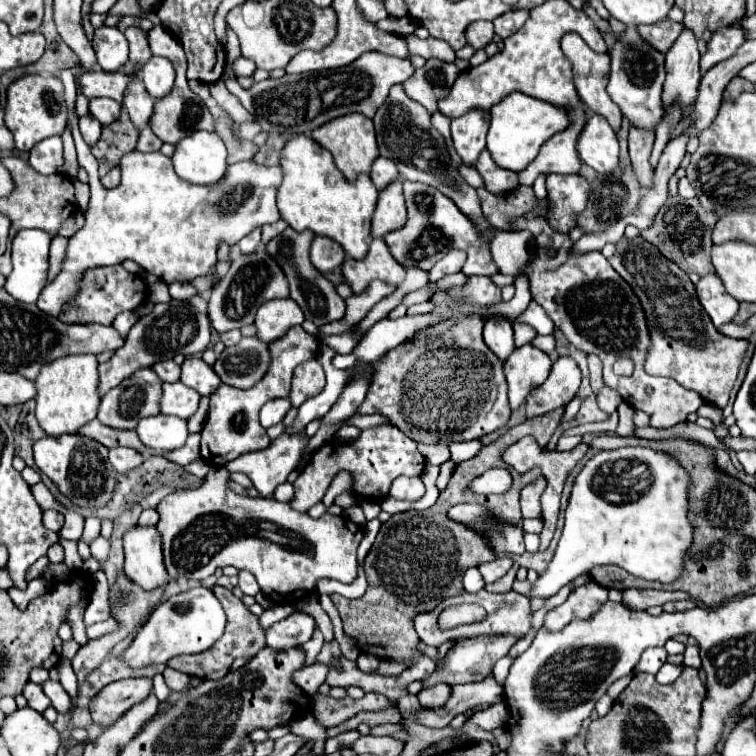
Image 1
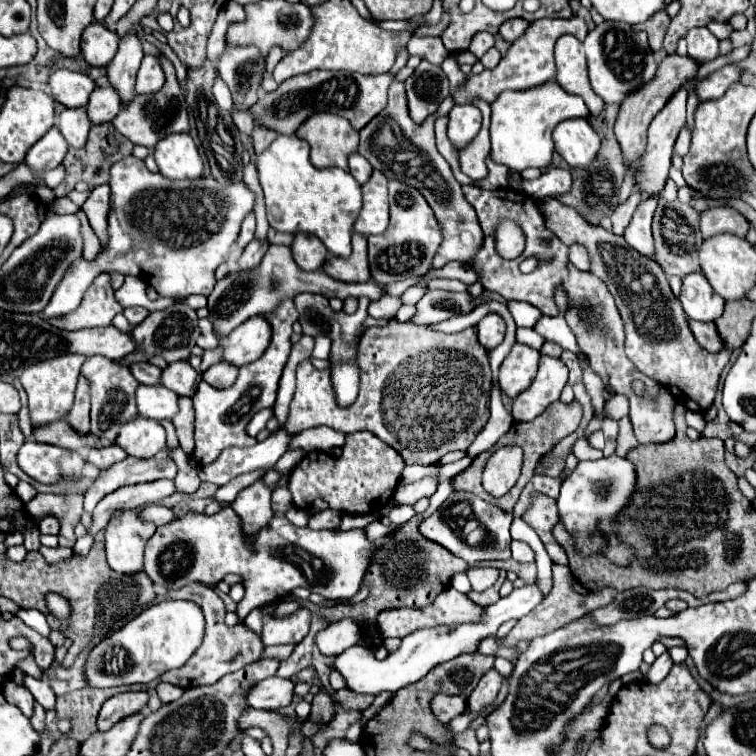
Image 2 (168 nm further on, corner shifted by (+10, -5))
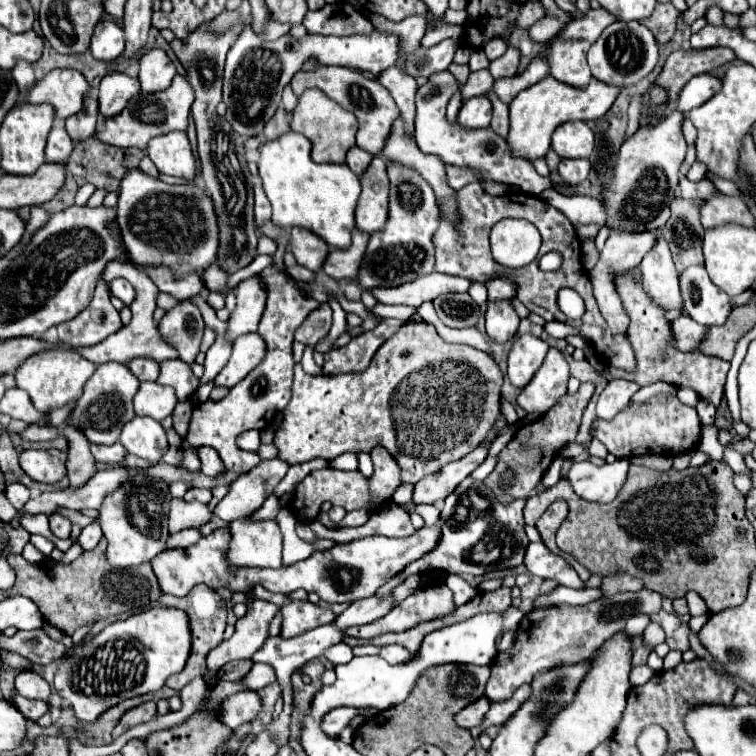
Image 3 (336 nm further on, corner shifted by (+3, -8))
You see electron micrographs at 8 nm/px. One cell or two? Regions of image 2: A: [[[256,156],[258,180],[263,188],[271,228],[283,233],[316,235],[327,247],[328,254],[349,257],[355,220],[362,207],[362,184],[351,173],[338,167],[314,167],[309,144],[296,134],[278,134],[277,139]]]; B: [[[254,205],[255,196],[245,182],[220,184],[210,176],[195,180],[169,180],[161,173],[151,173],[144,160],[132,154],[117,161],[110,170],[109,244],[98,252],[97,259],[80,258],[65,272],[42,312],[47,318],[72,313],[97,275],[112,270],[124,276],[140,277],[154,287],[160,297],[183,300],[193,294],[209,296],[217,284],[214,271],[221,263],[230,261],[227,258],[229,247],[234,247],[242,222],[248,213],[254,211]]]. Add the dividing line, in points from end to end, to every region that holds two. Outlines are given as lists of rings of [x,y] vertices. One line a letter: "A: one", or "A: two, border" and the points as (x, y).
A: one
B: one

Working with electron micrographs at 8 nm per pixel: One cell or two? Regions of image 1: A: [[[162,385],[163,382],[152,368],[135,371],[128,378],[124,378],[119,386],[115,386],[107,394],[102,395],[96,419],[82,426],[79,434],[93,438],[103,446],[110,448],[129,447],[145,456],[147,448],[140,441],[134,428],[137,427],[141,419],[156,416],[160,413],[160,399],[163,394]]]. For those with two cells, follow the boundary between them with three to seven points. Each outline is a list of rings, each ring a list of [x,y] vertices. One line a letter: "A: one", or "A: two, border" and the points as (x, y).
A: two, border (96, 419), (111, 427), (133, 430)

